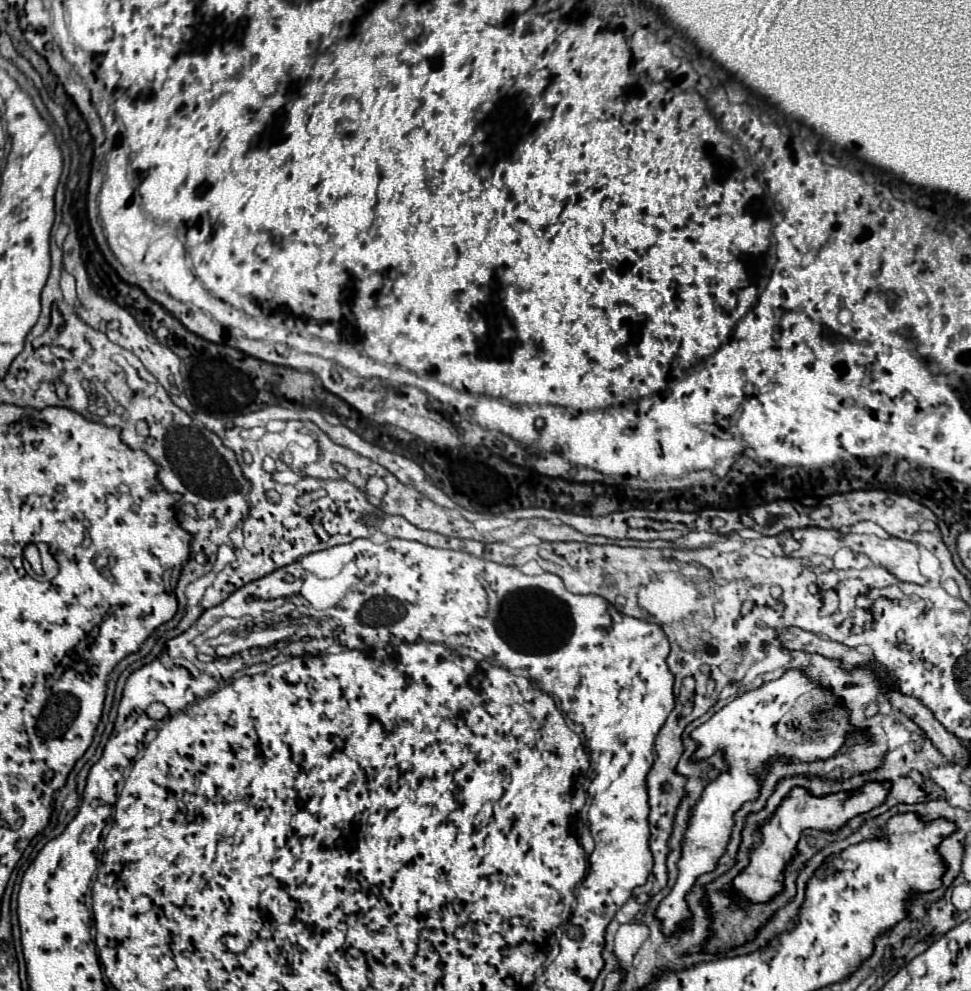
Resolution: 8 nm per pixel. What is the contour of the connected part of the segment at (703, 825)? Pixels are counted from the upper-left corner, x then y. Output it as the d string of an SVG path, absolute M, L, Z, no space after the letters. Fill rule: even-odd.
M786 671L780 679L764 683L760 689L736 697L718 713L714 713L704 725L692 731L692 737L698 741L696 757L708 759L716 749L724 749L730 771L718 775L704 789L702 799L692 809L690 825L684 835L682 859L678 861L678 881L656 911L656 917L662 921L664 933L672 933L676 925L688 917L684 895L690 891L696 877L716 867L716 861L724 853L730 839L734 811L744 801L758 797L760 787L754 775L756 771L760 771L762 763L772 757L792 761L814 761L832 757L840 751L844 733L848 731L850 725L846 711L834 707L832 693L808 681L802 671ZM818 709L822 711L822 715L816 715Z

